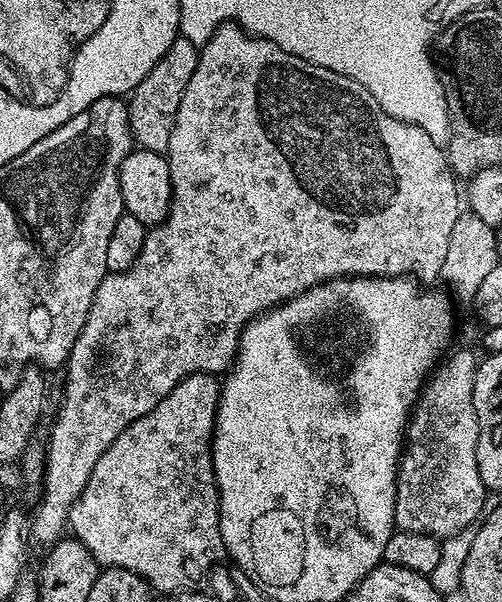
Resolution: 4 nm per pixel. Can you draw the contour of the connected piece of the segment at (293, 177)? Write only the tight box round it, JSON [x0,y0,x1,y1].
[33,22,459,546]

